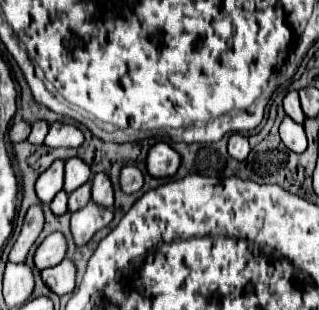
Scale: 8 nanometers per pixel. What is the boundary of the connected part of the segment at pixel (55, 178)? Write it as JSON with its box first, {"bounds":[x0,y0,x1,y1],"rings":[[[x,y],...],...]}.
{"bounds":[35,160,65,204],"rings":[[[55,160],[55,164],[51,164],[39,178],[35,184],[37,196],[43,204],[49,204],[55,194],[63,188],[63,168],[65,168],[65,160]]]}

